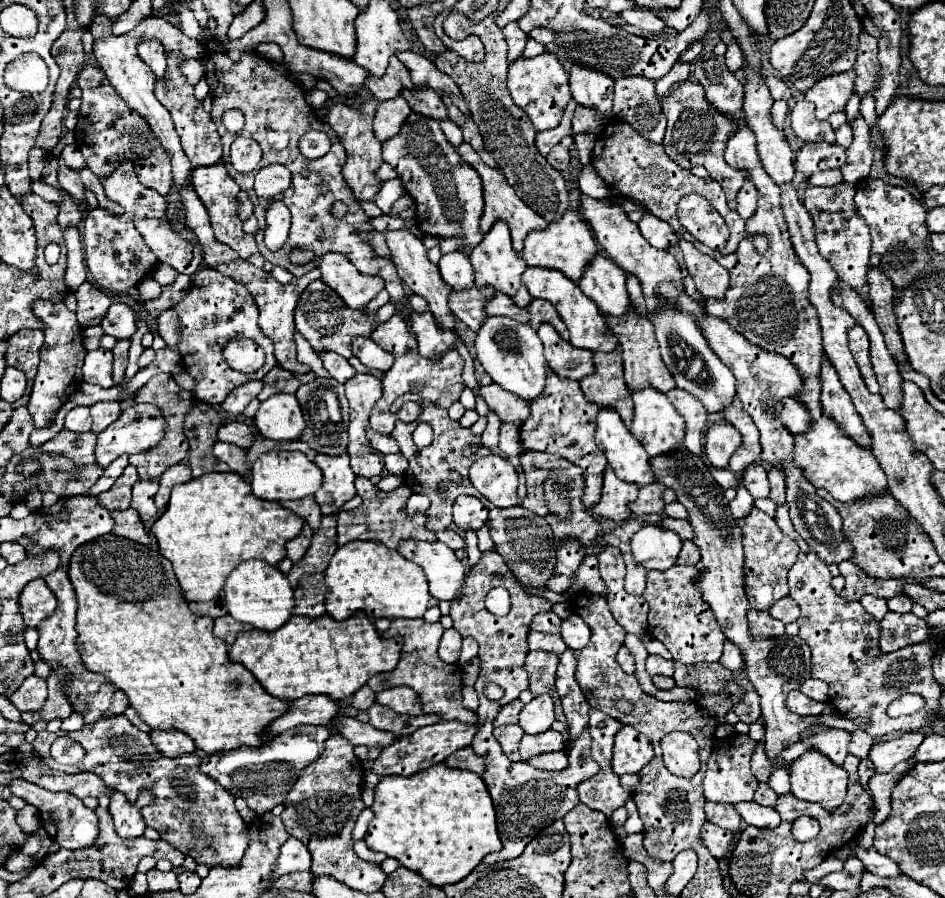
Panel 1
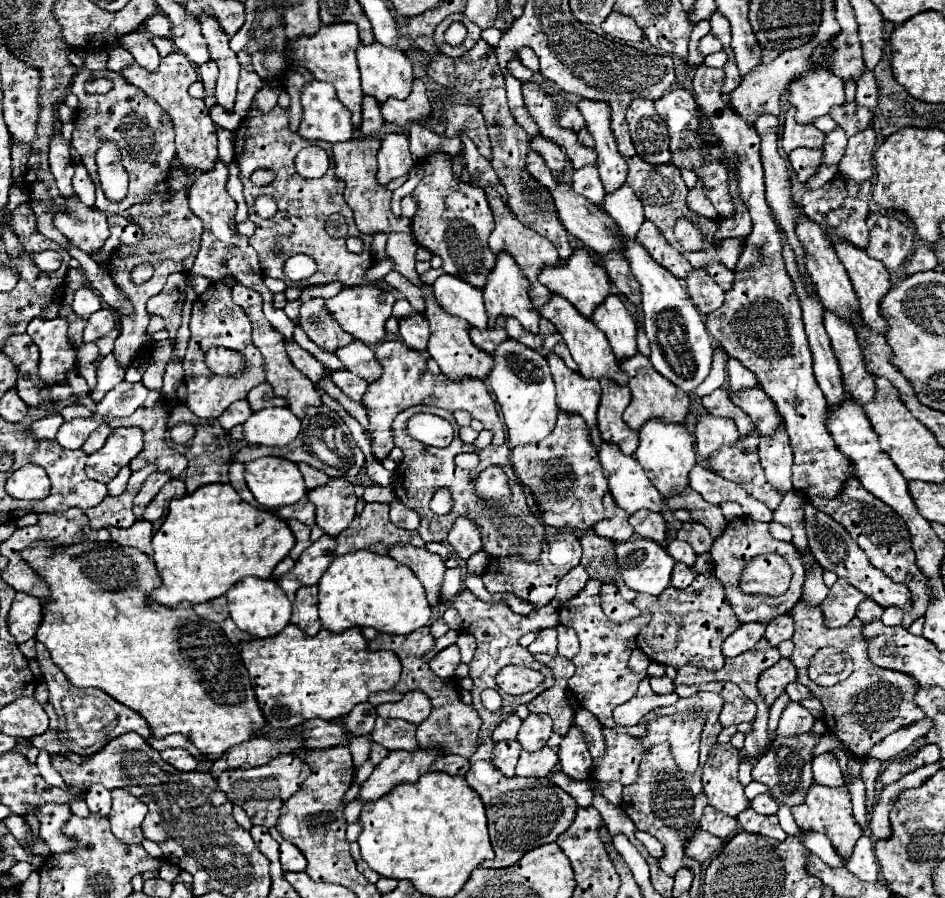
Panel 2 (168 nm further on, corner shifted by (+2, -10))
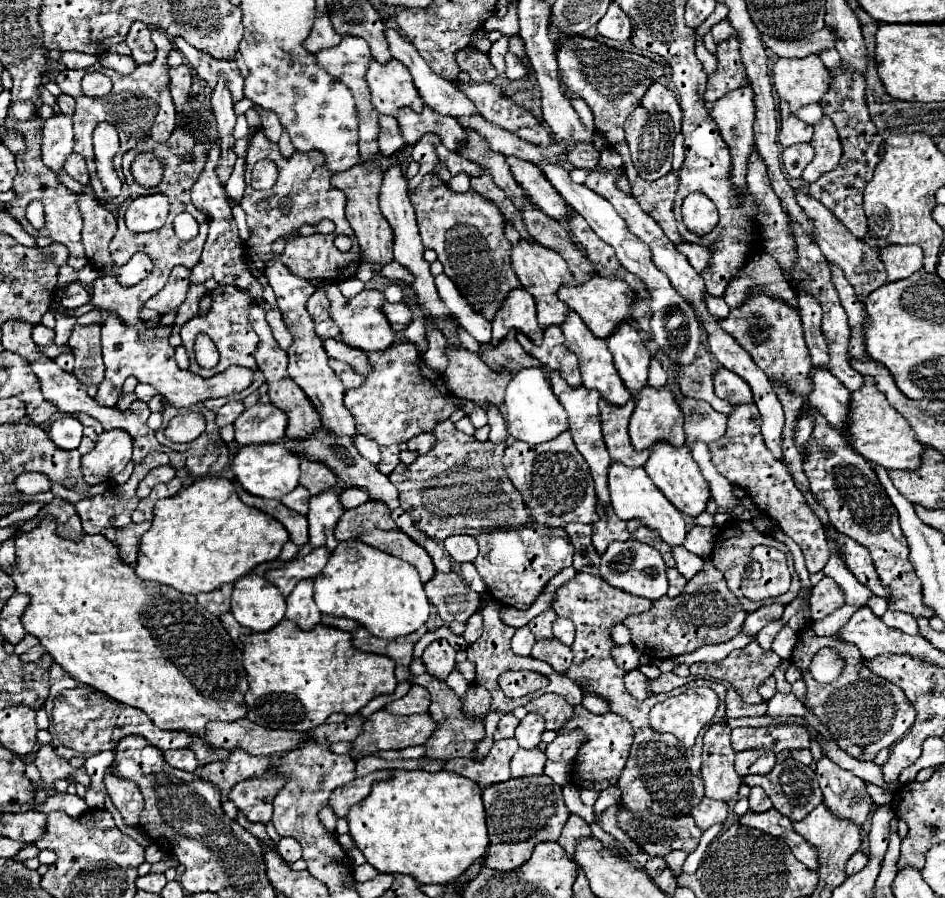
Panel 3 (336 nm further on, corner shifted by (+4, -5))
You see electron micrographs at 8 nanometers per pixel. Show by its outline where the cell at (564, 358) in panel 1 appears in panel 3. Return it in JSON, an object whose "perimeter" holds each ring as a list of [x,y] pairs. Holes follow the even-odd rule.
{"perimeter":[[[550,371],[550,385],[552,385],[552,391],[554,395],[558,397],[558,401],[562,403],[562,407],[566,409],[568,413],[568,423],[570,423],[570,433],[574,437],[574,443],[576,443],[576,449],[584,455],[588,467],[590,467],[590,473],[592,473],[592,479],[596,483],[596,495],[602,503],[608,503],[610,501],[610,495],[608,495],[608,483],[606,483],[606,473],[608,473],[608,465],[610,465],[610,455],[606,451],[606,445],[604,445],[604,439],[602,439],[602,431],[600,431],[600,411],[598,411],[598,391],[590,391],[586,387],[570,387],[562,375],[558,375],[558,371]]]}

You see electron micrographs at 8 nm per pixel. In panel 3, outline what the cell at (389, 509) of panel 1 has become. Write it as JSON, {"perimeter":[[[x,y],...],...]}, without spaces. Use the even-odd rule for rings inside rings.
{"perimeter":[[[366,501],[354,509],[346,509],[336,527],[336,541],[358,541],[360,535],[370,529],[398,529],[386,509],[386,503]]]}

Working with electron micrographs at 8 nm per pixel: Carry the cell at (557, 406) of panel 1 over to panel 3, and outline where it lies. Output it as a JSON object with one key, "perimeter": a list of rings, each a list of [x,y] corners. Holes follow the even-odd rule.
{"perimeter":[[[562,431],[562,435],[554,437],[550,443],[540,445],[514,441],[512,445],[506,447],[502,465],[512,485],[520,491],[534,521],[546,527],[564,527],[566,523],[572,521],[578,523],[598,521],[592,475],[588,471],[588,463],[576,449],[572,435],[568,431]]]}

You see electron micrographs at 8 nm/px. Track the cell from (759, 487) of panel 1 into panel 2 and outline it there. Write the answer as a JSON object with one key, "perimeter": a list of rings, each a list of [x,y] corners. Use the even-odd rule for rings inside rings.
{"perimeter":[[[754,430],[752,434],[748,436],[740,436],[740,440],[732,446],[724,446],[724,448],[718,448],[716,452],[712,452],[712,456],[708,458],[708,468],[712,472],[716,472],[718,476],[722,476],[724,480],[732,480],[736,482],[738,486],[742,486],[750,496],[754,496],[756,500],[764,502],[770,510],[776,510],[778,504],[782,502],[784,494],[778,492],[774,486],[768,484],[766,476],[764,476],[764,470],[760,466],[760,458],[758,458],[758,438],[760,434]]]}

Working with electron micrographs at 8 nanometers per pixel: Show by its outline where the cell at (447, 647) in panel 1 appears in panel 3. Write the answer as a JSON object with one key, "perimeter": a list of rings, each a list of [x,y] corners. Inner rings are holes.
{"perimeter":[[[440,639],[440,641],[434,641],[426,647],[422,661],[424,661],[426,671],[430,675],[444,681],[450,675],[450,671],[456,667],[454,657],[456,657],[456,649],[446,639]]]}

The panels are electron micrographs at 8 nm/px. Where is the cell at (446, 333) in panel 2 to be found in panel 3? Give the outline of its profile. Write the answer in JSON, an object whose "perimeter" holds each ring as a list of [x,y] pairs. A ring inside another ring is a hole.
{"perimeter":[[[446,345],[444,353],[448,357],[444,381],[456,397],[470,399],[478,405],[500,405],[504,401],[504,387],[510,381],[508,369],[490,369],[480,361],[478,353],[472,353],[466,347]]]}

